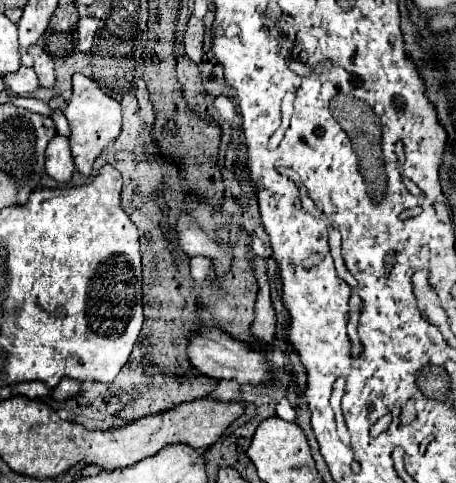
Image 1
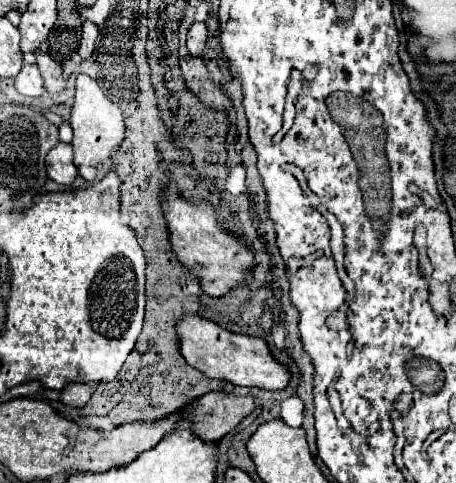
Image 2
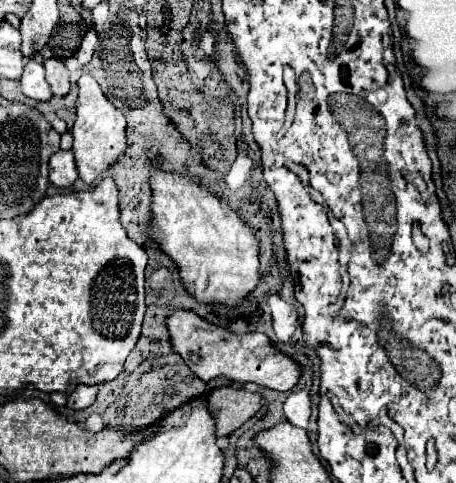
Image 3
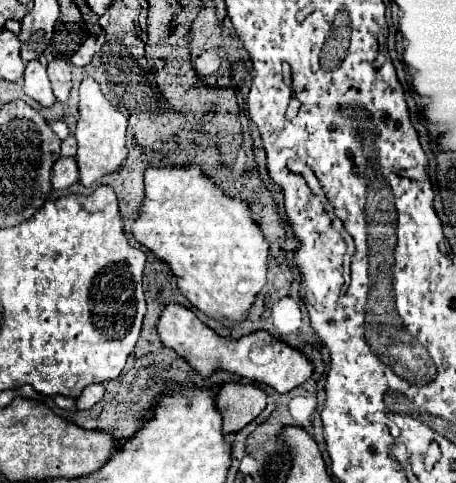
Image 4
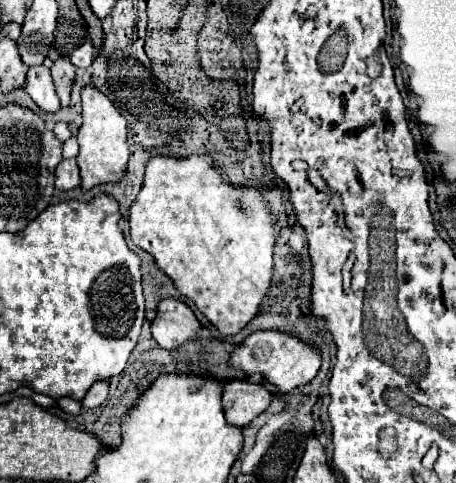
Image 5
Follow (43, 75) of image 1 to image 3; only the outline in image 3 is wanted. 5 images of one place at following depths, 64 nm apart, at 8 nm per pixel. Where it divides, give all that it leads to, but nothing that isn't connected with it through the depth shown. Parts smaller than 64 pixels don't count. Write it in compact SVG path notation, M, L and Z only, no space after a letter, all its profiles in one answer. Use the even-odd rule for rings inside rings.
M50 58L44 60L44 68L46 68L46 80L54 96L66 96L70 92L70 74L64 62L58 58Z

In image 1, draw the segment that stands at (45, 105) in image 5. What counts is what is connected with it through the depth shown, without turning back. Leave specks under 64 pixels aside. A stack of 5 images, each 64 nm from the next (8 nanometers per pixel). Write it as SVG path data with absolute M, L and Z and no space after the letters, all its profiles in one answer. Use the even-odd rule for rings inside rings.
M22 66L18 72L8 74L4 78L4 84L14 94L30 94L30 92L34 92L40 86L34 68L28 68L28 66Z

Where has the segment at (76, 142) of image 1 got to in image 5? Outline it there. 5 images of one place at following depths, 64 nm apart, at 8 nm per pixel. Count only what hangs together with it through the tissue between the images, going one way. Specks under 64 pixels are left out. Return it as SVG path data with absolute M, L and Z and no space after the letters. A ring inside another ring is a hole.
M86 86L82 90L82 126L78 130L78 168L82 176L82 190L88 192L90 188L106 182L118 182L130 158L128 142L126 142L126 118L114 108L114 104L96 88Z

